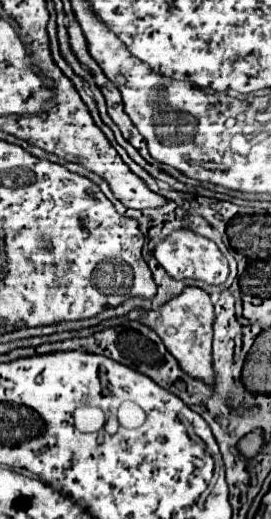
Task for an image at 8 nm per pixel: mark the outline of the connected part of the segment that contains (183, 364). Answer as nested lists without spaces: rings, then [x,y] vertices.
[[[187,287],[181,295],[161,305],[161,309],[143,311],[139,315],[139,321],[151,327],[161,337],[167,351],[177,359],[179,367],[191,377],[205,381],[207,385],[215,385],[215,371],[213,371],[213,357],[211,357],[213,319],[215,315],[213,315],[213,303],[209,299],[209,293],[199,287]]]

